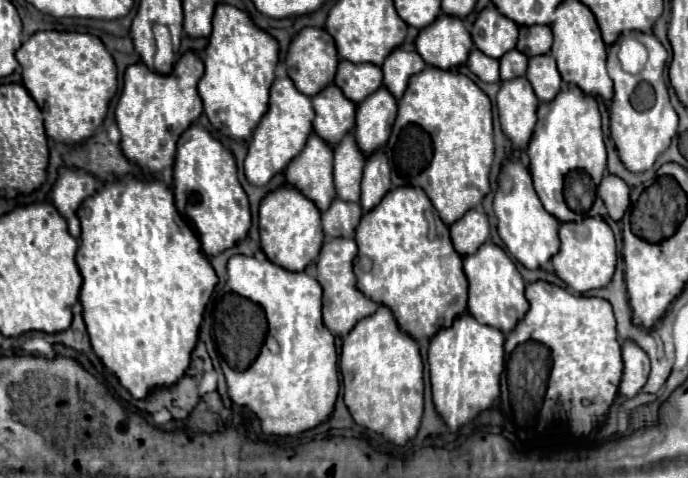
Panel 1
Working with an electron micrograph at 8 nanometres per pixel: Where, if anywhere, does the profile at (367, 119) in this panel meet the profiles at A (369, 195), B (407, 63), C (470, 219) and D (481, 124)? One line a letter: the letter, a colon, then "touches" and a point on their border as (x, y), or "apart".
A: touches (374, 152)
B: touches (390, 93)
C: apart
D: touches (392, 125)

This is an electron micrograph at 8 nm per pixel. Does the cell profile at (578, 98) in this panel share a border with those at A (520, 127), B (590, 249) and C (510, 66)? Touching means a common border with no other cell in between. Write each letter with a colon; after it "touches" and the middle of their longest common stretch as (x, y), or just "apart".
A: touches (534, 127)
B: touches (572, 221)
C: apart

